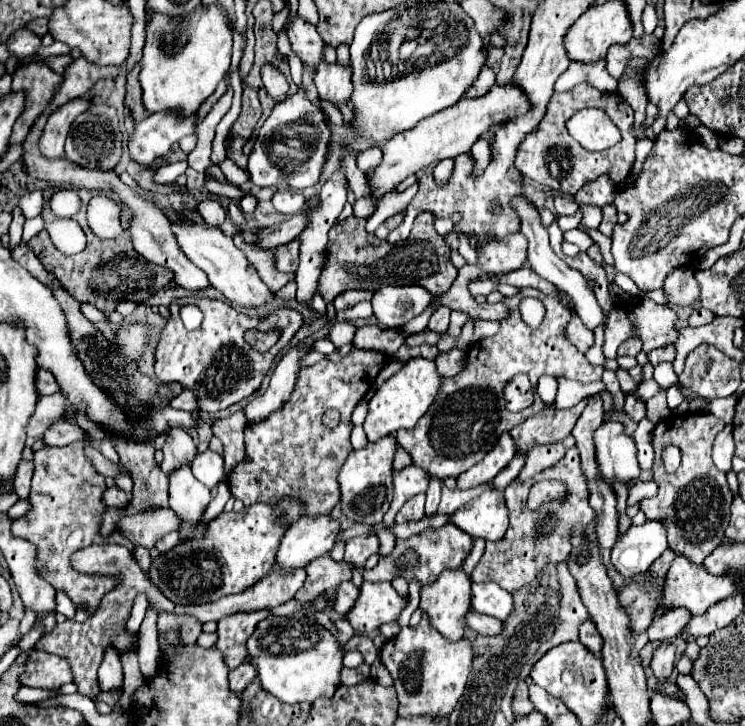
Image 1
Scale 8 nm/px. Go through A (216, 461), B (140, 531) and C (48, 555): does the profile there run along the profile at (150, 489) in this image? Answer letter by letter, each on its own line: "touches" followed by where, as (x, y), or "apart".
A: apart
B: touches (139, 514)
C: touches (101, 526)

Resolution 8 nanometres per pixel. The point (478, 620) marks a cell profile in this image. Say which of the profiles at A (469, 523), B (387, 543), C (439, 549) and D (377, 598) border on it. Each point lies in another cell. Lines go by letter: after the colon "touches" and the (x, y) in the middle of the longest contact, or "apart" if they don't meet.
A: apart
B: apart
C: apart
D: apart

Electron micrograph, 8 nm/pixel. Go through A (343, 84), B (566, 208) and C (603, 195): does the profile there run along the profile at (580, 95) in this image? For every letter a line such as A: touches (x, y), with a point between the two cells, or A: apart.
A: apart
B: touches (563, 194)
C: touches (595, 180)

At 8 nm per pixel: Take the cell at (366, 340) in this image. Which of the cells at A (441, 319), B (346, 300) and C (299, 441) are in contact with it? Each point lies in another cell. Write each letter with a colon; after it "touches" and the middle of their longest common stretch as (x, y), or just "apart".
A: touches (429, 318)
B: apart
C: touches (371, 350)

